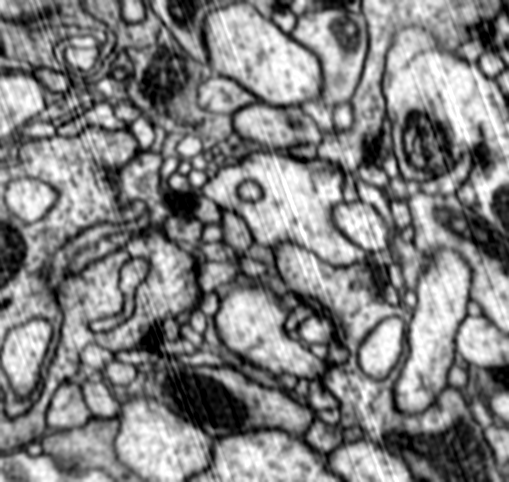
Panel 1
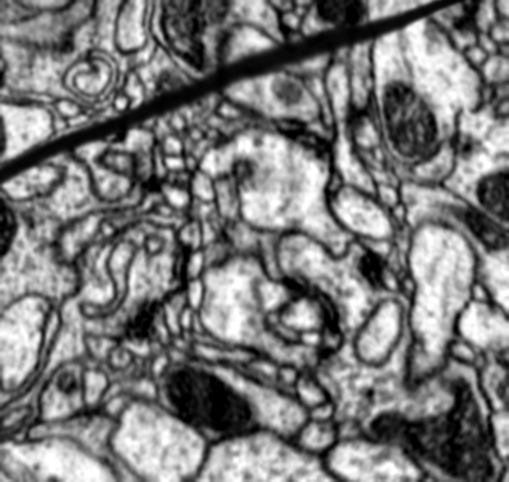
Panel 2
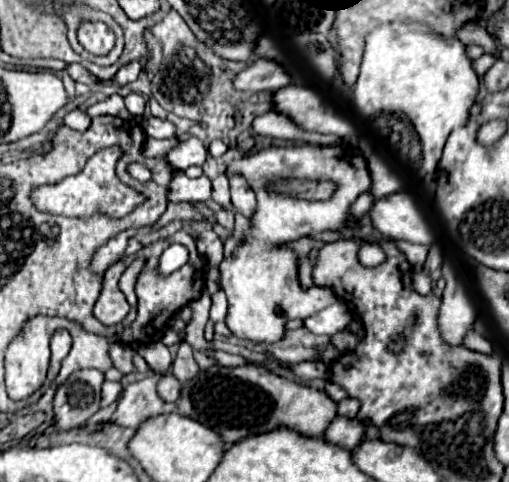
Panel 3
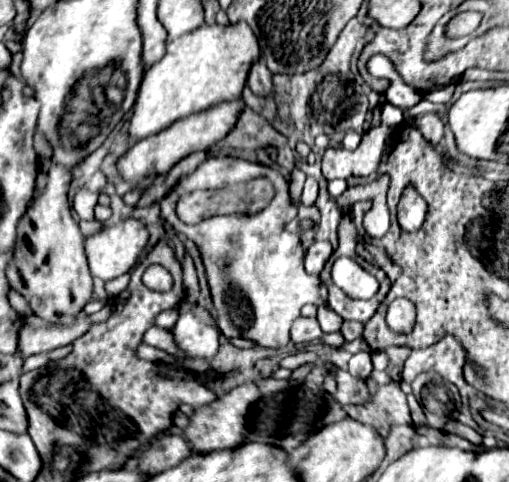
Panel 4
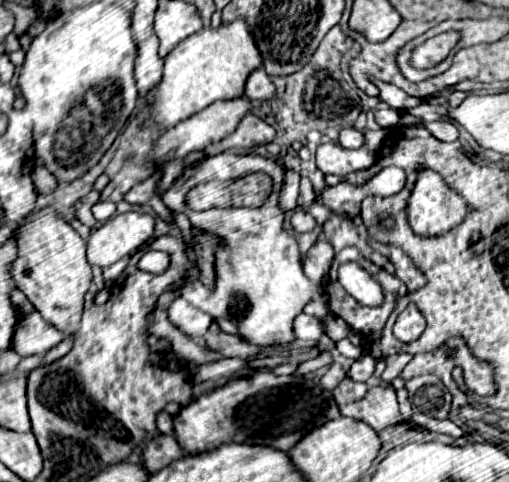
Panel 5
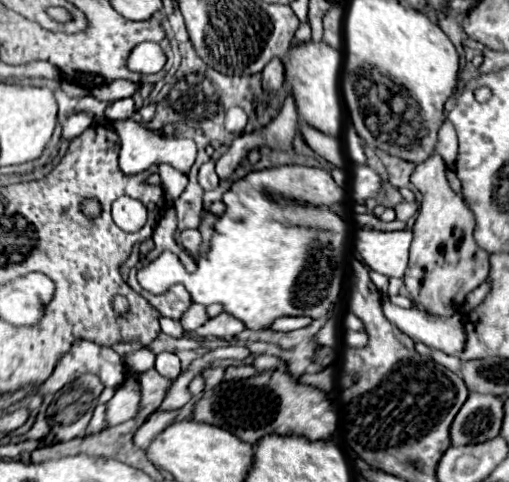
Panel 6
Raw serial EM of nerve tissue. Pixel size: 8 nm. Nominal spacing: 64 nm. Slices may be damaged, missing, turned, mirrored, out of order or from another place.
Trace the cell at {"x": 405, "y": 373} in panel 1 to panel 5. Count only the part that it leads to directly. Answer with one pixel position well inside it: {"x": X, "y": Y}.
{"x": 52, "y": 274}

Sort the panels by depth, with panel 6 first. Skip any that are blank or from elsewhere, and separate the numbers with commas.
6, 4, 5, 3, 2, 1

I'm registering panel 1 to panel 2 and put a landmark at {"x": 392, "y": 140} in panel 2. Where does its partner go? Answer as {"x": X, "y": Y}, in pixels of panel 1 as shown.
{"x": 407, "y": 157}

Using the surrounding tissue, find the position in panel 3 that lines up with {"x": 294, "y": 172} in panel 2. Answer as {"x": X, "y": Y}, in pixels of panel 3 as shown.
{"x": 321, "y": 182}

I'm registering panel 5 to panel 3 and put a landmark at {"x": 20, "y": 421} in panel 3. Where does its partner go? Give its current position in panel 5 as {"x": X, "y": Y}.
{"x": 482, "y": 420}

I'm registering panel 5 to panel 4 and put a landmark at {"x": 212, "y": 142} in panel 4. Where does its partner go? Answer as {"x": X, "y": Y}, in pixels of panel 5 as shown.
{"x": 216, "y": 139}

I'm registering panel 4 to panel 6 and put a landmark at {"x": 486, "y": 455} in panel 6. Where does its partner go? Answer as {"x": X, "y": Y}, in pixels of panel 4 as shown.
{"x": 0, "y": 446}

